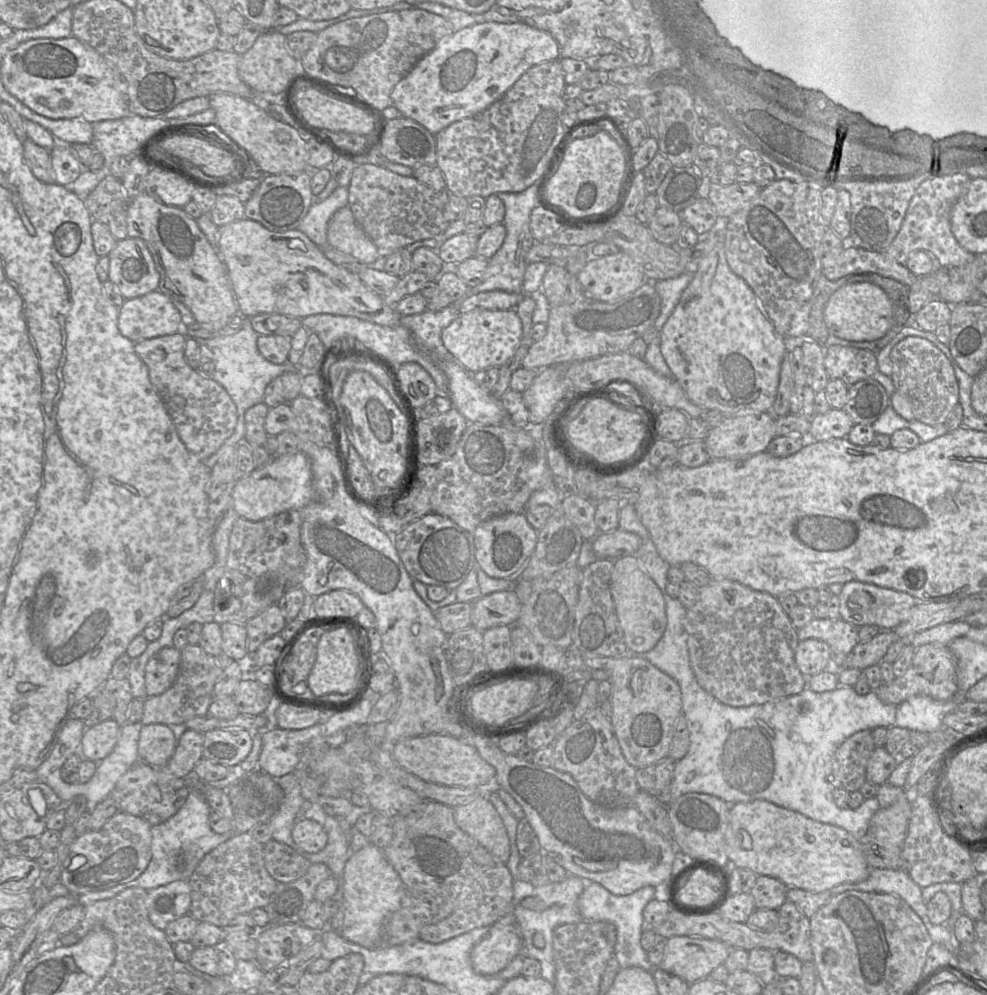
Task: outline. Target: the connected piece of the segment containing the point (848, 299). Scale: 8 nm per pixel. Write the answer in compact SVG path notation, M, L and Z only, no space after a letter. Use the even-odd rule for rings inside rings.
M852 282L838 288L824 308L829 333L848 341L875 341L882 338L892 324L892 305L879 286L869 282Z

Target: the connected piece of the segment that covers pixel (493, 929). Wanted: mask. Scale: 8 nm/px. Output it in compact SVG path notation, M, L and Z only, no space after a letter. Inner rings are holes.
M513 913L498 919L473 946L471 965L480 975L491 976L504 969L519 953L524 952L524 940Z

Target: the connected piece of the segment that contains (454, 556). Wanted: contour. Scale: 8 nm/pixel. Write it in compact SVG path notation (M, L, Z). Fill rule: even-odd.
M429 513L393 535L397 553L408 574L427 586L455 590L476 563L473 533L459 527L448 517Z

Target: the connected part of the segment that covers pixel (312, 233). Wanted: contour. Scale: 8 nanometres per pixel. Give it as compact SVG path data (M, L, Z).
M348 186L337 188L323 201L314 201L298 228L318 247L329 247L327 227L332 215L340 208L348 206Z

